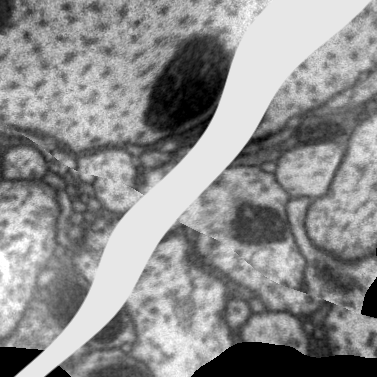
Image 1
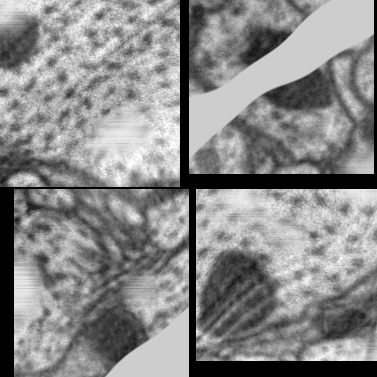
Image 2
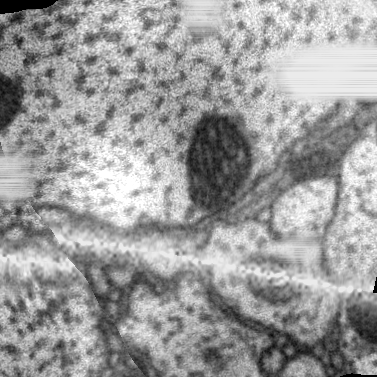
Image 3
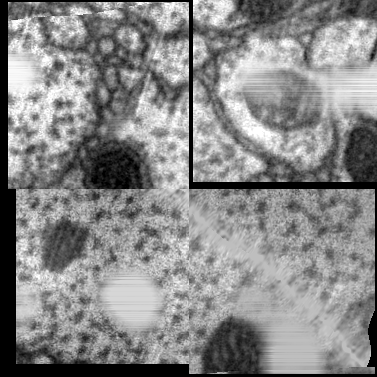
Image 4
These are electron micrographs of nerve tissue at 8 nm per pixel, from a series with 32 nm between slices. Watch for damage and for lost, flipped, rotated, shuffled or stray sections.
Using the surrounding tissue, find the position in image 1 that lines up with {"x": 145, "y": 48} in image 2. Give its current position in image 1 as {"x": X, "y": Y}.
{"x": 122, "y": 20}

